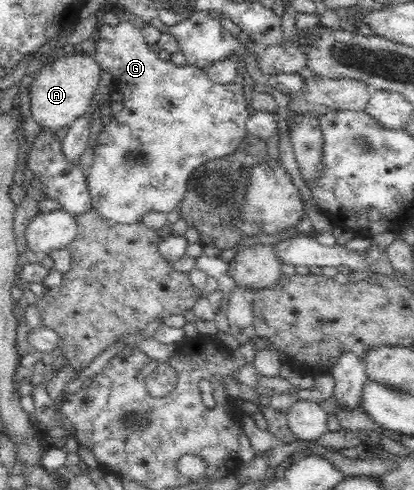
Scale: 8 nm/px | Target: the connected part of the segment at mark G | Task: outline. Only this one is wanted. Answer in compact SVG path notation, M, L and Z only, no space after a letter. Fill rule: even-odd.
M129 19L127 21L122 20L119 24L116 24L116 26L100 26L90 39L90 42L92 42L91 54L98 62L100 69L108 70L112 73L112 77L114 77L114 95L122 100L124 108L113 116L113 120L104 126L98 135L97 144L94 148L93 164L87 169L85 179L90 193L92 209L100 213L104 218L112 219L114 222L120 224L142 222L142 216L148 214L148 212L164 212L164 214L167 214L171 210L177 209L177 206L186 194L186 187L192 171L209 160L232 154L248 134L246 122L248 121L248 116L252 113L248 105L249 93L247 89L242 89L241 85L239 85L239 81L230 84L218 84L210 80L203 70L196 66L190 64L186 66L176 66L171 60L162 60L162 58L159 58L159 54L150 50L148 43L146 43L144 36L142 36L141 29L136 28L133 23L133 19Z

